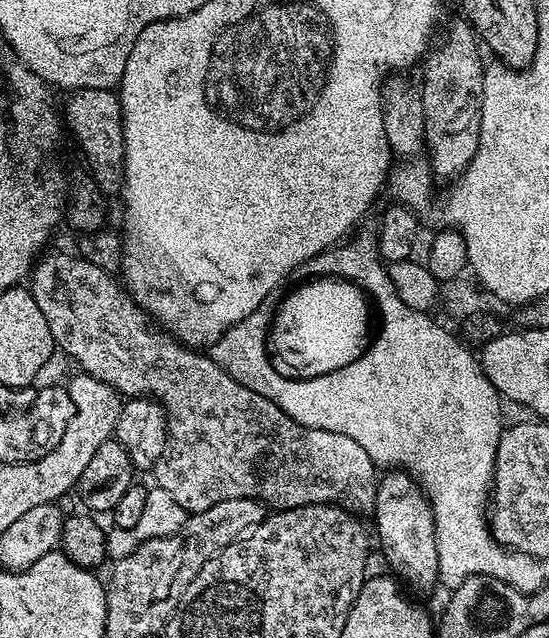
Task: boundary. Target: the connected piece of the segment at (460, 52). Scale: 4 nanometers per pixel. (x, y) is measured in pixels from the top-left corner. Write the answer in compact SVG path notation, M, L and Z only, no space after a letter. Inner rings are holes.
M458 17L445 40L424 56L425 76L419 82L425 114L425 143L431 171L438 180L456 180L467 169L479 149L483 117L483 81L486 64L481 63L482 44L472 25ZM441 178L441 179L440 179Z

